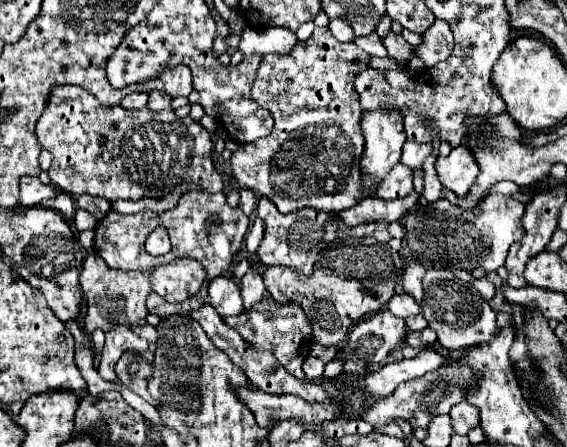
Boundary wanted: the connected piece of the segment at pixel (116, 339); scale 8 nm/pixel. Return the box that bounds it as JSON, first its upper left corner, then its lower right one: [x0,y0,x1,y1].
[98,326,149,386]

